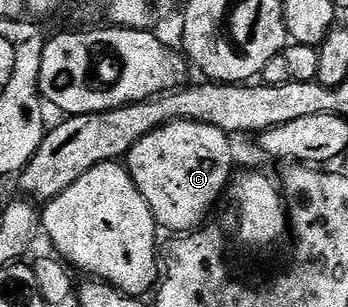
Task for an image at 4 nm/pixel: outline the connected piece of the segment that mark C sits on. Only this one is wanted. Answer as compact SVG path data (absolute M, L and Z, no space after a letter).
M170 121L155 129L129 150L125 168L137 191L149 203L160 230L186 235L202 226L215 199L228 188L231 173L232 138L217 127L196 121Z

